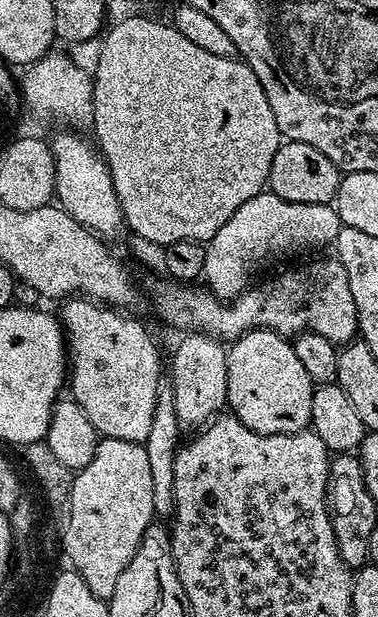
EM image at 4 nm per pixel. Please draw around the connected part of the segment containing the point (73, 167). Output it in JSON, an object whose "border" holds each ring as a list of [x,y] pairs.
{"border":[[[62,130],[55,140],[49,141],[56,166],[54,194],[57,203],[64,211],[74,216],[76,222],[103,238],[111,238],[110,236],[116,235],[118,231],[123,231],[122,207],[116,198],[112,174],[106,161],[102,159],[97,147],[87,140],[81,140],[75,131]]]}

